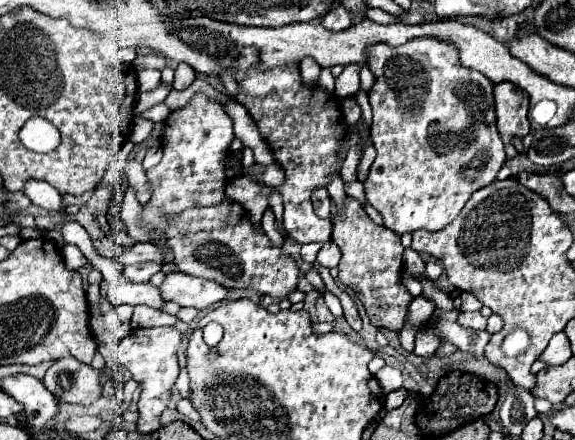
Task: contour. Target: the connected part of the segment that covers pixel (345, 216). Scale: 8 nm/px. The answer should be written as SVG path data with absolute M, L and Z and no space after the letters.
M348 197L344 213L336 213L336 217L334 217L332 241L342 251L342 259L338 263L338 269L340 269L338 277L340 277L340 281L346 287L352 287L352 291L358 295L358 299L362 301L362 305L364 305L364 309L366 309L366 313L368 313L368 317L372 321L372 325L400 333L400 329L404 325L408 305L414 298L402 285L402 253L404 253L404 247L400 243L400 235L396 235L394 231L388 231L388 229L376 225L366 215L364 207L356 199Z

